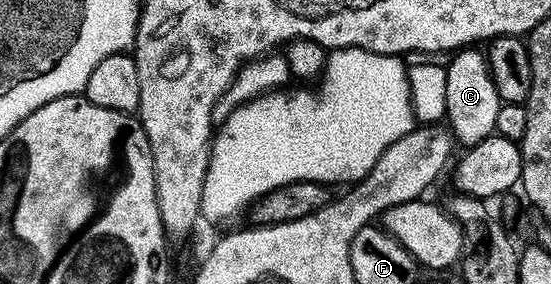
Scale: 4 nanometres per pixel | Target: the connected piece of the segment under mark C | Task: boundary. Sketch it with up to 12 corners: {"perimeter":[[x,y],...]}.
{"perimeter":[[485,51],[445,65],[445,119],[459,145],[495,135],[502,109]]}

